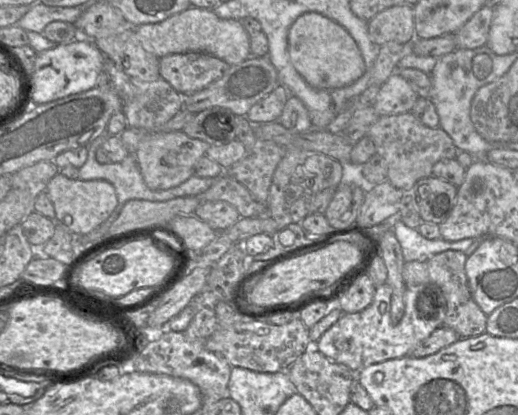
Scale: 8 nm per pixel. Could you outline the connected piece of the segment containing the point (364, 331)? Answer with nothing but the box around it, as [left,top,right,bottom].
[314,283,446,373]

